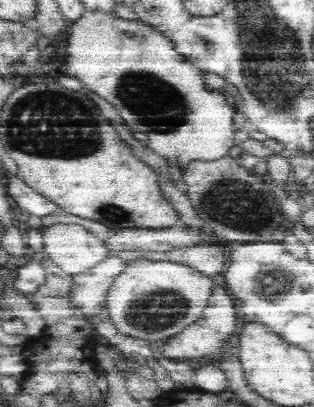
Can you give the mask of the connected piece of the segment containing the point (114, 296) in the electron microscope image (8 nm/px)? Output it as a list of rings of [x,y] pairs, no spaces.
[[[131,259],[109,288],[105,310],[120,334],[160,345],[198,322],[208,307],[212,288],[211,279],[190,266],[166,260]]]

